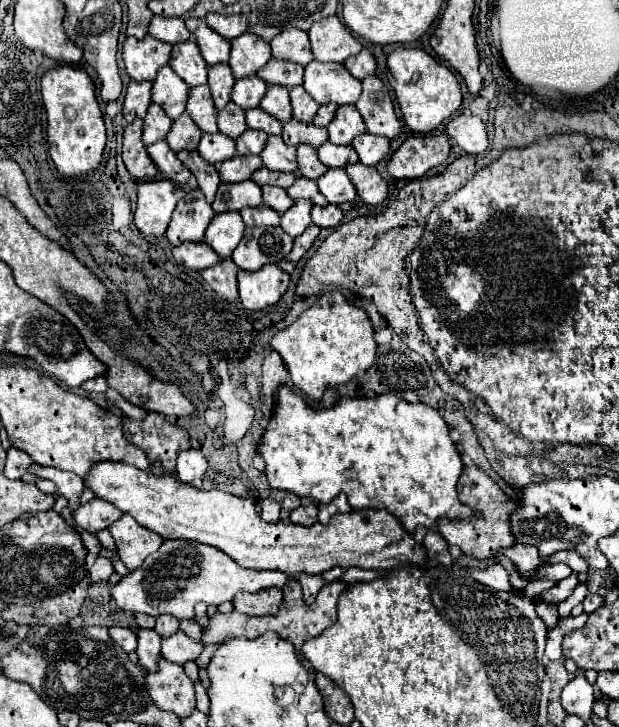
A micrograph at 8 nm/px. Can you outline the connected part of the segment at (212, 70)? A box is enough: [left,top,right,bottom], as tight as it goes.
[209,64,235,110]

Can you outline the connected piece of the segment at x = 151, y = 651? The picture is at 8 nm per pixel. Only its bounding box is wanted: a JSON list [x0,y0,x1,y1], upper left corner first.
[129,622,161,670]

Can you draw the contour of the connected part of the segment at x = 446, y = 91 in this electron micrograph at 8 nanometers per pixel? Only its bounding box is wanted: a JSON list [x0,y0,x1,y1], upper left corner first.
[387,48,461,132]

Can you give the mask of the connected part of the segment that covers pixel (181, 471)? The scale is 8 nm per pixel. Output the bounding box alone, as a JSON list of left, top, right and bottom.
[177,450,207,482]

